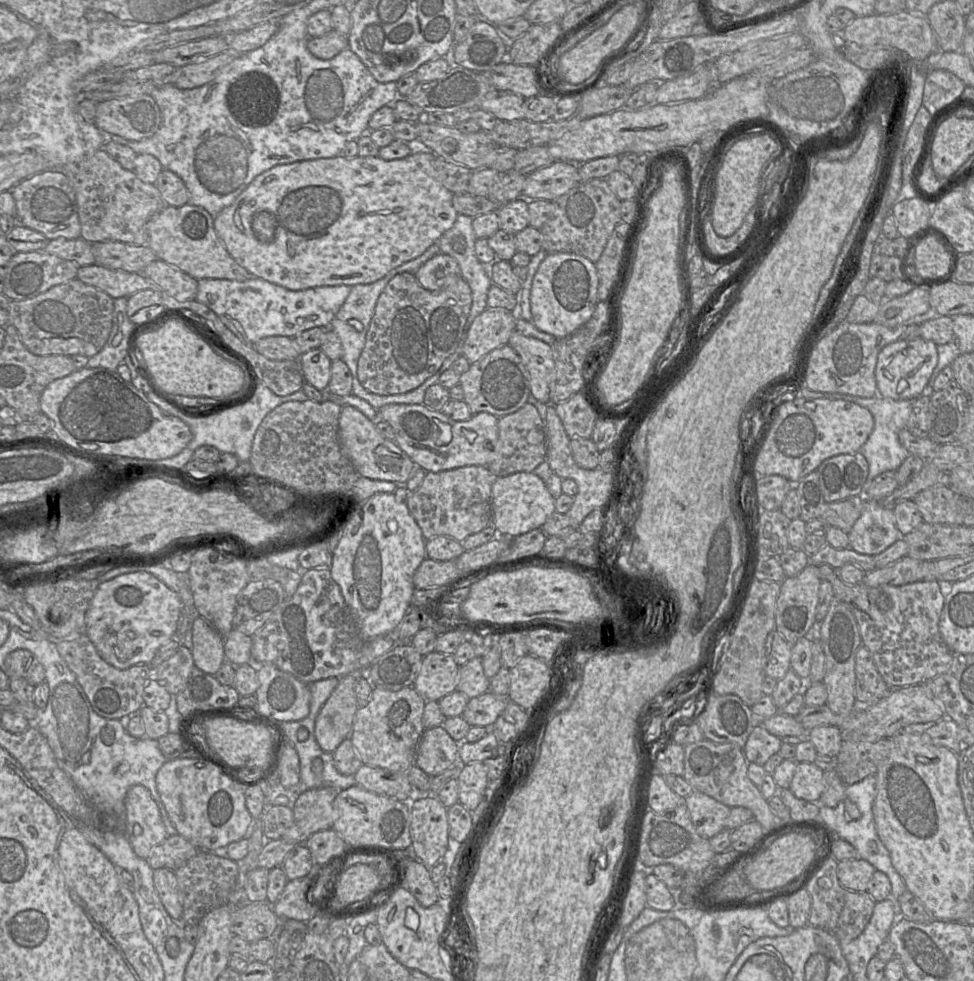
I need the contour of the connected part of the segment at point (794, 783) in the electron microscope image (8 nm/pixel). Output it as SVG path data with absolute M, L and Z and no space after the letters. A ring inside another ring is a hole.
M797 762L789 790L799 799L819 803L824 791L823 773L814 763Z

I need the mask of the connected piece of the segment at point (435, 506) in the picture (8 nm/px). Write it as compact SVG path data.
M476 465L459 467L441 472L427 472L420 487L414 492L410 492L409 497L406 500L406 504L409 512L421 528L423 536L426 540L431 539L435 536L448 536L462 543L468 536L478 533L486 528L488 525L492 524L491 494L492 485L496 481L496 479L497 477L487 467Z

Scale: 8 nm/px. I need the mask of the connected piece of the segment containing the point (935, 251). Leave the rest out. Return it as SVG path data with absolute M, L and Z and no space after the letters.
M934 237L921 241L915 250L914 273L918 279L939 279L949 267L949 255Z

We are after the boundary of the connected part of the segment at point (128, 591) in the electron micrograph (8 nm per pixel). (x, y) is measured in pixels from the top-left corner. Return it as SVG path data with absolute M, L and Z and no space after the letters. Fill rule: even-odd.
M146 571L124 573L98 585L86 611L85 633L106 662L118 669L127 669L136 664L150 663L161 646L176 639L181 610L178 593L154 575Z

